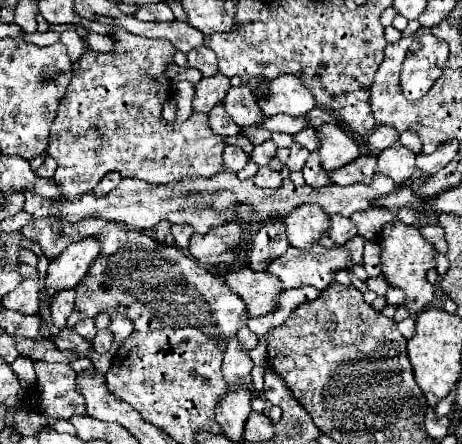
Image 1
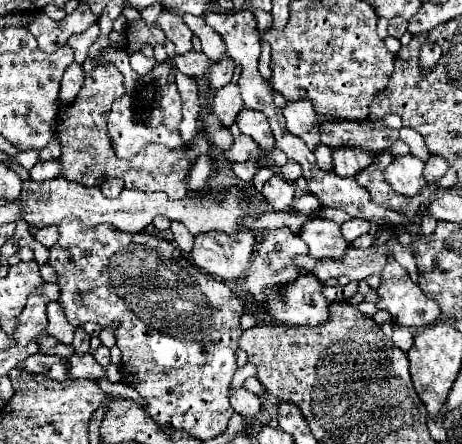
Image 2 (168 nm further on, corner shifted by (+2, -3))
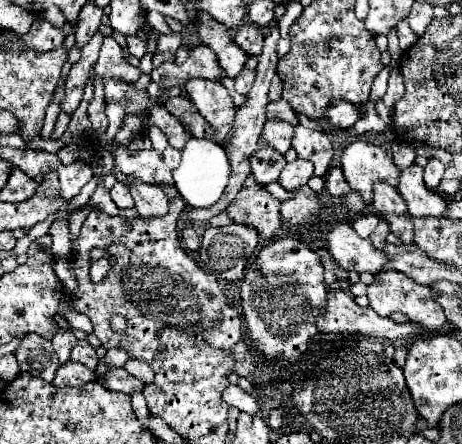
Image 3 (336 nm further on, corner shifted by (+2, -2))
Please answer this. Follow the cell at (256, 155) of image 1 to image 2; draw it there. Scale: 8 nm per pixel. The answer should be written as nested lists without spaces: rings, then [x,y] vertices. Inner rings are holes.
[[[236,135],[234,143],[230,149],[226,149],[222,153],[230,163],[246,163],[246,161],[254,161],[254,163],[264,163],[266,161],[266,153],[260,151],[258,143],[254,143],[254,139],[246,137],[246,135]]]

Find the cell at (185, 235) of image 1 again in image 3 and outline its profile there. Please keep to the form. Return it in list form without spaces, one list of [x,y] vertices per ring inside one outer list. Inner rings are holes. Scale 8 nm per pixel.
[[[184,228],[182,230],[182,242],[184,242],[184,248],[186,250],[190,250],[190,252],[194,252],[194,250],[198,250],[198,246],[200,246],[200,236],[194,232],[194,228]]]

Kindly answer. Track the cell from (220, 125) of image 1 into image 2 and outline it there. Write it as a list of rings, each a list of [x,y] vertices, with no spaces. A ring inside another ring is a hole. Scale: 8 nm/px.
[[[228,83],[226,87],[222,87],[216,97],[214,97],[214,113],[216,117],[222,121],[224,127],[230,127],[238,115],[238,111],[244,107],[242,103],[242,97],[240,97],[240,91],[238,91],[238,85],[234,83]]]

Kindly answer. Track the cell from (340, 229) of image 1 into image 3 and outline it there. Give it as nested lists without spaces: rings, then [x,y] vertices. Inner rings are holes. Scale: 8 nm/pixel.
[[[364,214],[364,216],[358,216],[358,218],[352,222],[352,228],[354,228],[354,232],[356,232],[360,238],[368,238],[368,236],[374,232],[374,228],[376,228],[378,222],[380,222],[378,216],[374,216],[374,214]]]

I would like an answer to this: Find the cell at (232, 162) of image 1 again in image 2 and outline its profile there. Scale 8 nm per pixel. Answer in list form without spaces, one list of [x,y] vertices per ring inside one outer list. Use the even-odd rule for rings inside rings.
[[[246,161],[246,163],[234,163],[232,169],[234,169],[236,177],[248,185],[248,183],[252,183],[254,175],[260,171],[260,165],[254,161]]]

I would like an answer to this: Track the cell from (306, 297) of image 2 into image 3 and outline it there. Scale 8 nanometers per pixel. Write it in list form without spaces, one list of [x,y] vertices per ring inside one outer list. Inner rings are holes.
[[[344,290],[328,292],[326,308],[320,310],[316,326],[320,332],[362,332],[386,340],[410,338],[422,332],[418,324],[396,324],[390,318],[378,316],[372,308],[360,308]]]

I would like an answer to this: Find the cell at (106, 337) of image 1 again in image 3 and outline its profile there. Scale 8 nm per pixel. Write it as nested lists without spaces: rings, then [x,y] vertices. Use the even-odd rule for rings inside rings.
[[[110,348],[110,350],[104,354],[106,366],[114,366],[114,368],[124,366],[124,362],[126,362],[128,358],[130,358],[130,354],[126,354],[126,350],[122,350],[122,348]]]

